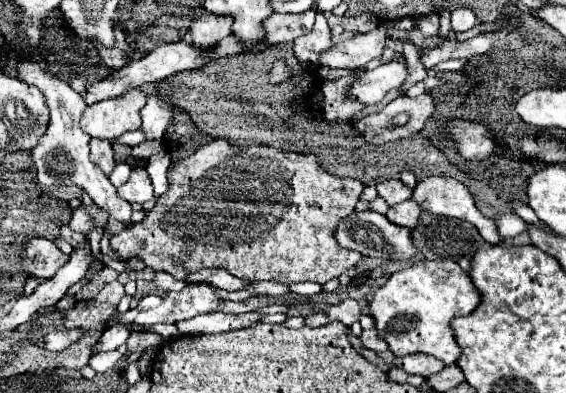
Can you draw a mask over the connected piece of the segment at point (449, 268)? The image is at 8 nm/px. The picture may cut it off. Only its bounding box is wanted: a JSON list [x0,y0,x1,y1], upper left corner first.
[370,260,480,366]

